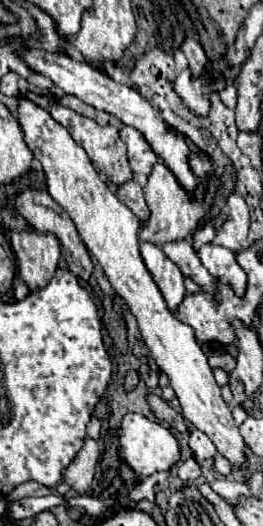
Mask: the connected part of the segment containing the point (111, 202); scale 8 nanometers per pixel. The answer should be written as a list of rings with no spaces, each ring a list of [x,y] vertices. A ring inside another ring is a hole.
[[[20,98],[18,122],[28,148],[42,162],[50,196],[70,214],[86,248],[100,262],[112,288],[118,292],[118,296],[128,304],[130,312],[136,316],[140,334],[150,350],[150,356],[168,376],[180,400],[182,416],[188,422],[192,422],[198,430],[202,430],[214,442],[218,452],[230,460],[232,466],[242,468],[246,462],[244,440],[238,432],[238,426],[234,424],[228,404],[220,396],[220,386],[212,376],[212,368],[208,366],[206,354],[198,346],[194,338],[194,330],[182,324],[180,320],[176,320],[176,316],[168,310],[152,274],[148,272],[140,256],[138,218],[132,214],[132,210],[128,210],[128,206],[124,206],[124,202],[116,198],[108,182],[94,168],[84,148],[74,142],[70,132],[62,124],[58,124],[48,110],[30,102],[28,98]]]

